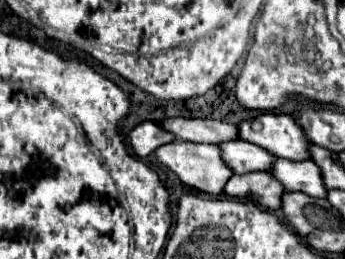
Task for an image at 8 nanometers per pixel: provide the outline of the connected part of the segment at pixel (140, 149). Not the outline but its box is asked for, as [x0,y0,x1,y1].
[126,121,174,157]

